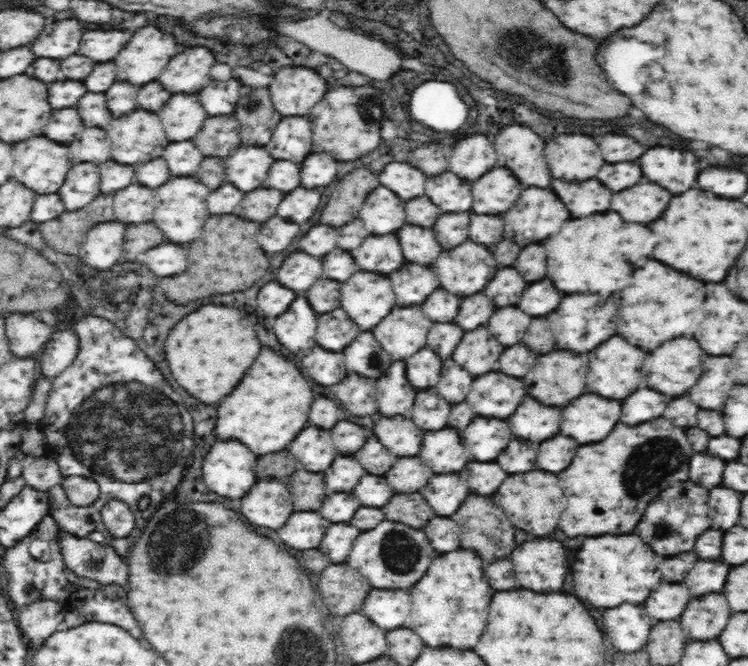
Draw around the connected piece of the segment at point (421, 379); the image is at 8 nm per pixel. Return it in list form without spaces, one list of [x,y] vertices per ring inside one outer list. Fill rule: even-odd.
[[[422,348],[406,360],[406,376],[414,388],[436,386],[442,372],[442,360],[430,348]]]

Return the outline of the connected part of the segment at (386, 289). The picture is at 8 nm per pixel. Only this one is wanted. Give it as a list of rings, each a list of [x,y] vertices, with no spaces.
[[[356,272],[340,288],[342,310],[360,326],[372,330],[396,306],[390,278],[382,274]]]

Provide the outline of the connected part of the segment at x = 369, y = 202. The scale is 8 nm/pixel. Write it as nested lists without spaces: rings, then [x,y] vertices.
[[[378,186],[366,198],[360,220],[366,224],[368,232],[372,234],[390,234],[396,232],[404,222],[404,200],[400,200],[392,190]]]

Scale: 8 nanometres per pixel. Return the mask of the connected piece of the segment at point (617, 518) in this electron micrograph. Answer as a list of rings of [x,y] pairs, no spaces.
[[[656,418],[652,422],[644,422],[640,426],[626,426],[618,424],[610,436],[602,442],[580,446],[576,458],[572,460],[570,468],[558,474],[560,484],[566,496],[566,512],[560,516],[560,528],[566,536],[574,538],[580,534],[586,536],[600,536],[600,534],[626,534],[632,532],[634,526],[640,522],[646,506],[672,482],[688,480],[688,460],[692,458],[694,450],[686,438],[686,432],[678,426],[672,426],[666,418]]]

